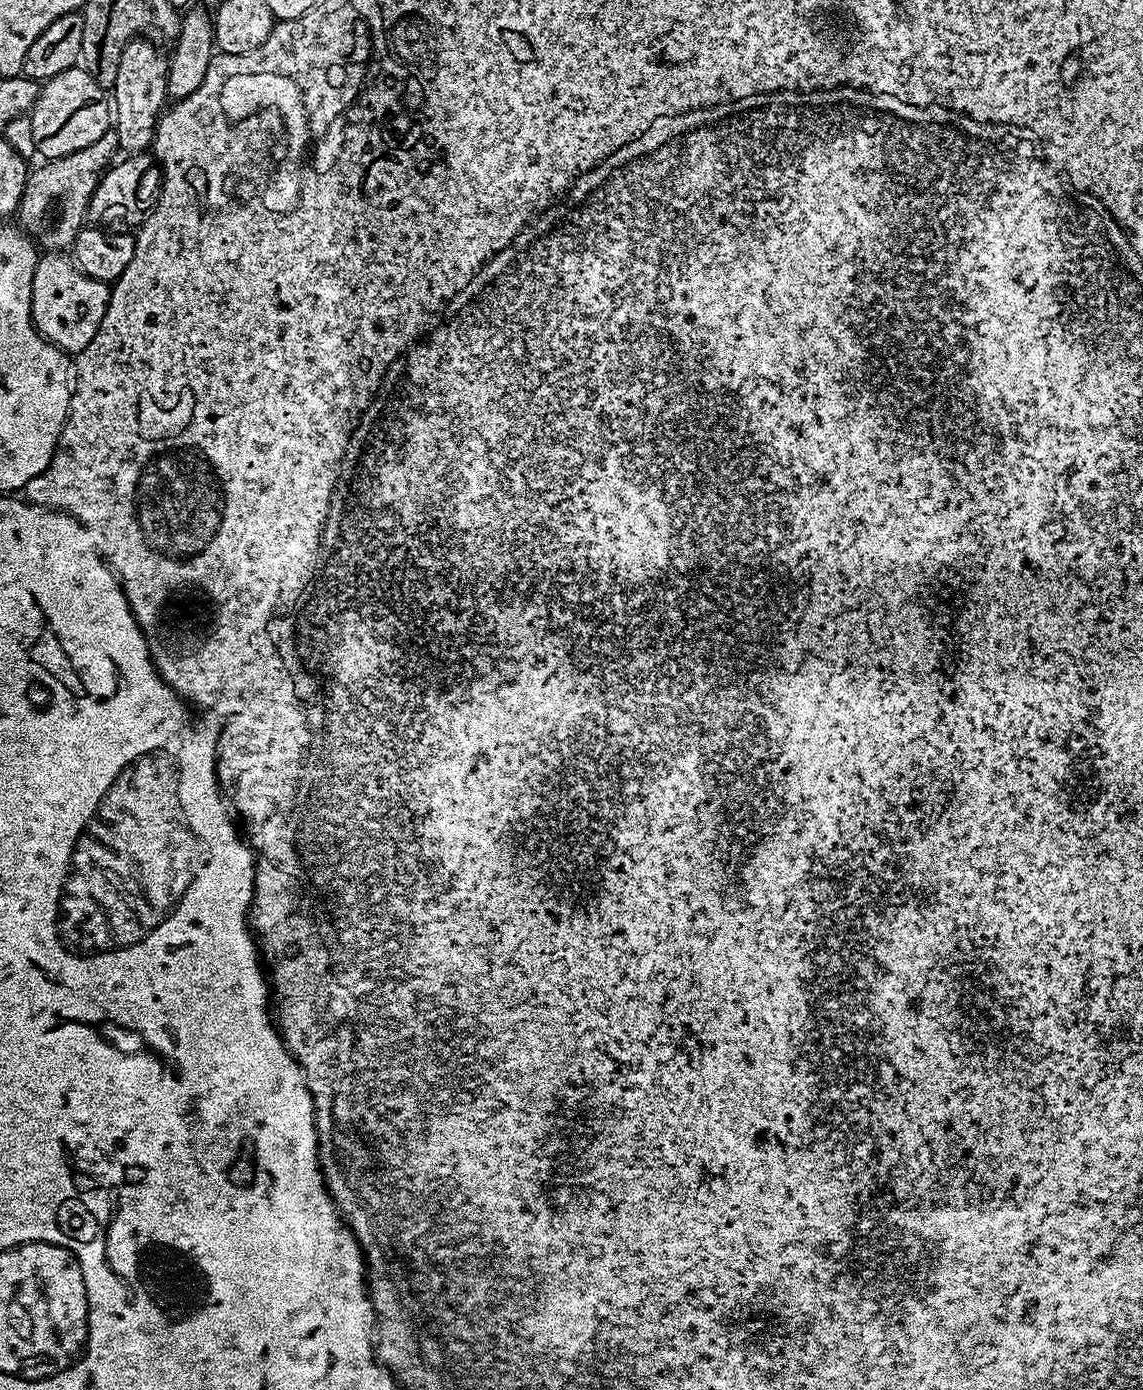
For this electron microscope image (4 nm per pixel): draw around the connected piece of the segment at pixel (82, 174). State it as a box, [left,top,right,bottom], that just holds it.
[18,130,117,254]

